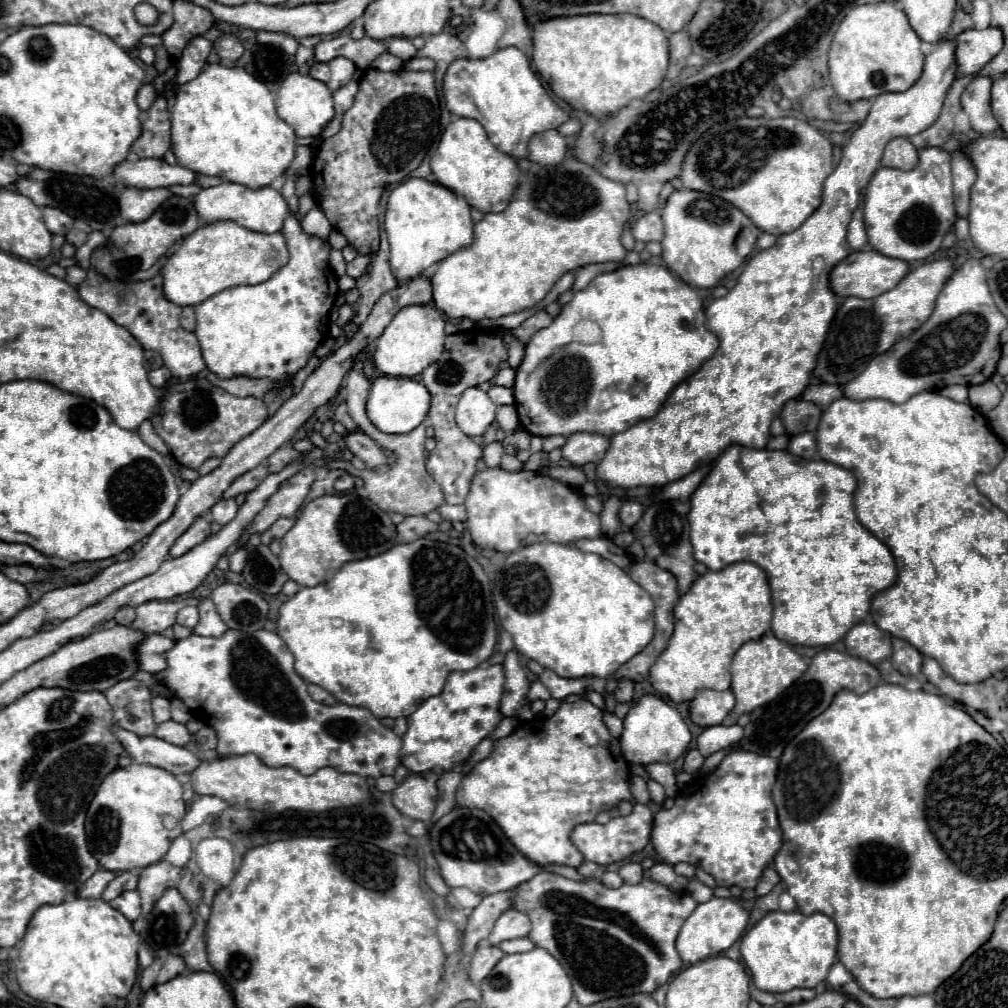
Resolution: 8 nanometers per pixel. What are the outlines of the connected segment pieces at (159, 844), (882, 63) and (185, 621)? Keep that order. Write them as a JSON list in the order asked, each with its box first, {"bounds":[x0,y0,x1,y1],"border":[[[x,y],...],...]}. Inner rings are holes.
[{"bounds":[88,762,186,872],"border":[[[132,762],[126,768],[116,768],[102,780],[88,806],[88,850],[102,868],[112,872],[146,868],[160,862],[168,852],[172,838],[182,834],[180,822],[184,814],[186,804],[182,800],[182,784],[174,774],[138,762]]]},{"bounds":[828,2,924,102],"border":[[[894,2],[862,4],[862,8],[852,8],[844,16],[842,24],[838,26],[832,46],[830,46],[830,52],[828,52],[828,68],[830,68],[830,80],[832,80],[834,92],[844,102],[856,102],[862,98],[876,98],[884,92],[908,90],[922,74],[924,54],[920,50],[920,44],[922,44],[922,40],[912,30],[906,14]]]},{"bounds":[178,606,198,628],"border":[[[186,606],[178,612],[178,624],[182,626],[188,626],[188,628],[194,628],[198,624],[198,608],[196,606]]]}]

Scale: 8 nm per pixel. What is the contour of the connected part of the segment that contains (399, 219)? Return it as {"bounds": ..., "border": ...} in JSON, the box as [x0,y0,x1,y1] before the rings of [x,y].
{"bounds":[384,178,474,282],"border":[[[406,178],[388,196],[384,230],[390,242],[390,266],[398,282],[424,274],[432,264],[444,260],[474,240],[470,206],[446,186],[424,178]]]}

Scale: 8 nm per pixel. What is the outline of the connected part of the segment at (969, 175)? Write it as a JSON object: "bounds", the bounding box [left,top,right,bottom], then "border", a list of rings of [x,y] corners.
{"bounds":[952,152,976,218],"border":[[[964,152],[952,154],[952,178],[954,178],[954,208],[958,218],[968,216],[968,204],[970,204],[970,188],[976,180],[974,166]]]}

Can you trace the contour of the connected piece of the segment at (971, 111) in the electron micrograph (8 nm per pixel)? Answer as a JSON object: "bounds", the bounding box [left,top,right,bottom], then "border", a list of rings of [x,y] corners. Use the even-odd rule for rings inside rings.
{"bounds":[962,76,1000,134],"border":[[[976,76],[962,94],[962,108],[970,116],[972,130],[978,134],[994,134],[1000,128],[990,108],[990,88],[990,78]]]}

